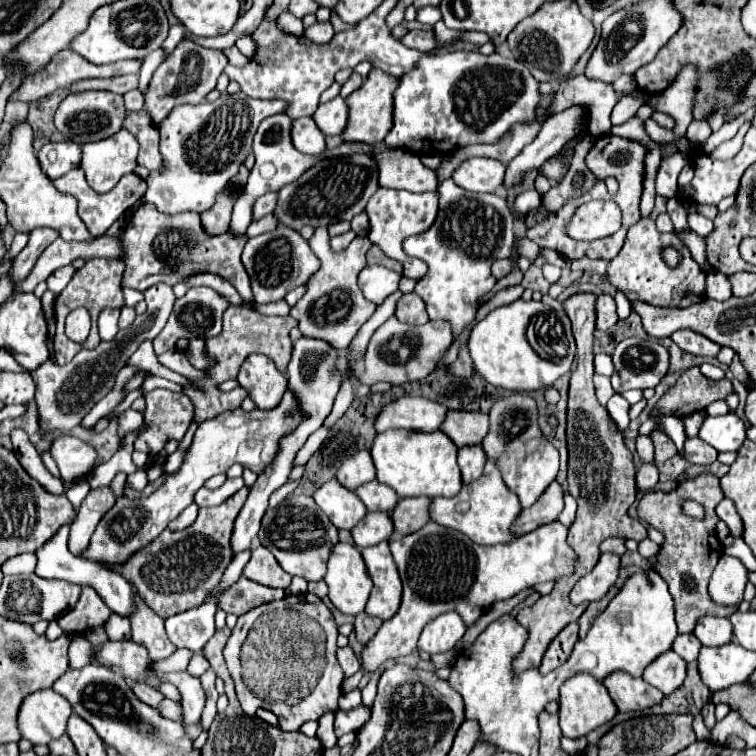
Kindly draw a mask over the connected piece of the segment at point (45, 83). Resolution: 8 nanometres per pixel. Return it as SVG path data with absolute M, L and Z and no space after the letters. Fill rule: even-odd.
M63 49L63 53L57 53L57 57L51 57L51 61L43 69L39 69L39 73L27 75L23 79L21 87L9 97L9 101L23 101L23 103L39 101L41 97L53 93L57 87L69 87L71 83L87 79L87 77L115 77L115 75L125 75L125 73L139 73L141 65L143 65L143 61L117 61L111 65L91 65L89 61L79 57L75 51Z

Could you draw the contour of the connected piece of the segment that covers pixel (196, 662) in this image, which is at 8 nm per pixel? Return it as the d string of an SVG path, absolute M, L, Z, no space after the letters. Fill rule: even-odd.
M195 653L193 657L191 657L191 663L189 663L189 673L191 675L195 675L195 677L201 677L205 671L209 669L209 661L201 655L201 653Z

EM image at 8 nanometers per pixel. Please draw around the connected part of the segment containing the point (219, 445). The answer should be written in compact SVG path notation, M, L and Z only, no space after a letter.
M289 389L285 391L283 401L275 409L253 409L249 413L243 409L235 409L203 421L179 471L171 475L165 485L147 499L121 497L99 521L91 537L91 545L83 553L83 557L89 561L127 561L131 553L149 545L167 527L169 521L173 521L187 505L191 505L195 491L207 481L207 477L217 475L219 469L229 469L233 463L239 463L251 469L255 475L263 473L263 469L267 469L267 465L275 461L275 453L279 453L279 441L287 437L287 433L293 433L299 421L303 421L303 411L299 409L299 401L295 401L295 393L291 393Z

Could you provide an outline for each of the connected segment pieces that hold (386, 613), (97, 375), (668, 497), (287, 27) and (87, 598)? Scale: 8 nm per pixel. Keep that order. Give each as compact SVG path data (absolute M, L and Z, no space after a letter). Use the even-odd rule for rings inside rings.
M389 541L365 547L361 549L361 555L373 581L373 591L369 595L365 613L387 621L401 605L401 579L389 551Z
M163 283L153 285L151 289L145 291L145 303L147 303L147 311L143 315L137 315L133 325L119 331L113 341L107 343L103 341L91 351L81 349L75 355L75 359L63 367L45 361L39 369L31 371L31 377L35 381L35 401L39 405L41 431L53 431L53 429L71 431L75 425L83 421L83 417L91 411L91 407L111 391L119 369L127 365L129 357L137 351L137 347L145 339L155 339L157 333L165 327L175 303L173 287Z
M701 473L697 477L691 477L683 483L679 483L669 493L661 491L661 489L647 491L641 497L639 507L637 507L639 519L645 521L647 525L653 525L655 529L659 529L665 537L659 551L647 559L647 565L655 573L659 573L665 579L665 583L669 585L669 593L675 601L675 621L677 621L679 633L693 633L697 621L705 615L731 617L739 609L739 605L723 607L723 605L711 601L711 595L707 591L711 573L713 573L719 557L723 555L721 541L715 535L715 525L719 521L719 517L715 513L715 505L721 499L723 499L723 491L719 487L719 477L715 477L713 473ZM683 501L695 501L695 503L703 505L705 517L703 519L687 517L683 513Z
M285 11L285 13L281 13L279 15L279 27L283 29L283 31L291 31L293 35L303 35L303 23L301 23L301 19L297 19L295 15L291 15L289 11Z
M89 585L81 588L81 597L77 605L69 613L57 617L59 627L69 635L83 635L93 627L101 627L109 617L109 607L103 603L97 591Z

